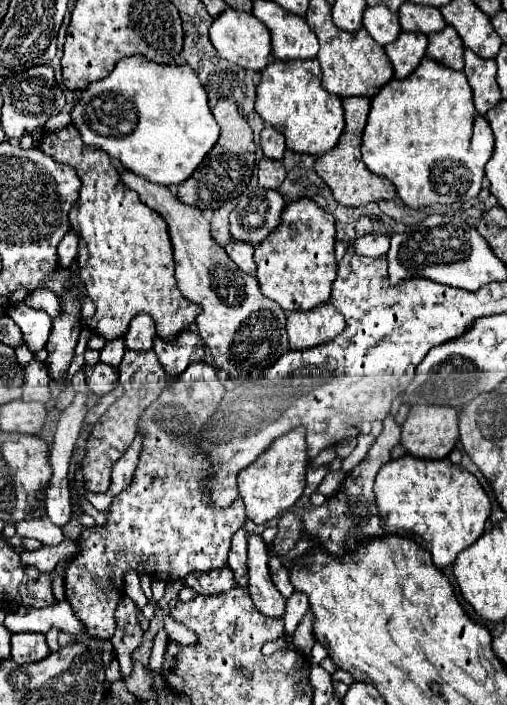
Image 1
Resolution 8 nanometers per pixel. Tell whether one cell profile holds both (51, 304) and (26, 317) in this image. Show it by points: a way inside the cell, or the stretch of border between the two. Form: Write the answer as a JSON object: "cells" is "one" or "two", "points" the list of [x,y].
{"cells":"two","points":[[23,301],[25,304],[27,304],[27,306],[36,307],[36,309],[39,310],[44,310],[49,316],[51,316],[51,318],[54,319]]}

